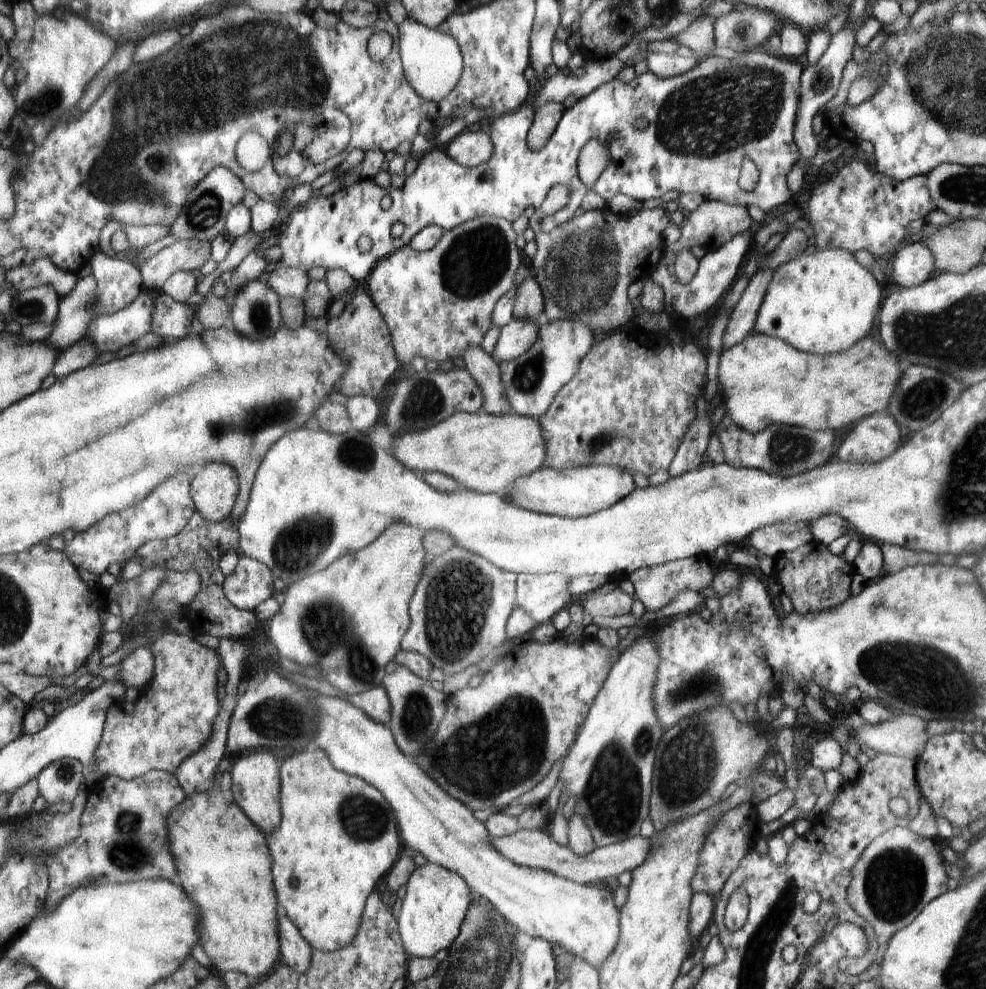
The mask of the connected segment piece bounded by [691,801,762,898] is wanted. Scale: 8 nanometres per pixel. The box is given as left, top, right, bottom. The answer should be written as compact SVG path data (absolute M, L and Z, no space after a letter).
M750 801L743 802L729 811L726 811L721 819L715 824L714 828L707 834L703 847L701 848L699 857L700 864L694 874L691 887L693 892L705 892L706 894L712 895L715 898L722 890L724 883L729 879L729 876L737 870L740 861L756 846L755 842L760 838L758 833L758 823L762 821L756 810L756 805Z

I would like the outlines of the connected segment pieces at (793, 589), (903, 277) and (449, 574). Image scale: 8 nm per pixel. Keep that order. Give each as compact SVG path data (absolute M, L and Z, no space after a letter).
M816 539L796 550L778 553L773 556L773 560L773 574L798 614L823 613L851 597L850 586L854 574L857 573L854 564L847 562L842 555L832 554L825 544Z
M924 243L904 245L894 254L889 269L894 284L900 287L915 287L924 284L935 270L935 258Z
M434 529L422 538L428 558L434 560L424 570L424 582L419 582L420 590L414 591L409 602L412 622L401 640L402 650L421 654L433 667L440 668L446 679L473 664L487 665L486 656L507 640L507 622L518 605L518 574L502 570L466 549L454 548L456 544L449 532Z

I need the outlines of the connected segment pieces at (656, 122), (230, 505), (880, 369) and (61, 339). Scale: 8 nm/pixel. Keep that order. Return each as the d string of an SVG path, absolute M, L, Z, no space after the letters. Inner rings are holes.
M744 51L732 59L710 56L704 60L699 60L699 63L692 70L675 77L663 79L649 71L640 76L635 76L634 79L628 83L624 83L623 81L614 78L610 82L599 86L584 98L579 99L571 108L565 109L557 129L552 133L551 139L548 140L540 150L532 149L527 142L527 134L530 132L532 124L534 124L536 108L532 103L521 106L514 114L505 114L504 116L494 117L490 121L493 153L486 162L479 164L478 166L465 167L450 158L446 152L433 148L430 152L419 156L417 159L418 167L416 168L416 173L413 176L406 176L407 178L404 188L401 190L391 186L386 189L376 185L373 179L361 178L361 180L354 182L354 184L350 184L348 187L341 187L330 197L324 198L320 194L313 194L306 204L301 205L299 208L292 209L290 215L286 218L286 223L280 230L278 230L278 235L275 235L280 238L277 245L280 245L280 248L282 249L282 257L278 264L282 264L285 267L304 267L306 270L310 270L314 267L318 268L318 266L320 266L320 268L326 268L328 271L332 269L342 269L348 271L348 274L351 274L356 282L362 282L362 280L366 278L366 274L378 264L380 258L388 258L398 249L402 249L403 246L410 244L412 238L415 237L415 234L422 232L428 225L439 226L446 232L455 229L458 225L462 225L463 222L488 215L514 222L518 216L524 214L524 210L526 210L528 206L534 206L535 209L541 207L544 198L546 198L546 195L550 192L550 188L556 184L568 184L572 187L572 198L570 198L570 202L568 202L562 212L553 214L554 226L557 228L562 223L566 224L567 221L574 220L574 212L583 205L586 194L590 192L600 195L603 200L607 202L613 196L622 193L634 200L639 200L641 203L650 200L650 198L662 197L666 192L670 192L670 190L676 190L676 192L679 193L690 192L690 194L692 194L692 192L698 192L704 199L710 199L711 201L722 201L731 205L745 207L748 207L749 204L755 204L766 214L771 208L776 208L776 206L780 206L780 204L786 204L788 198L792 196L790 190L788 190L788 186L786 186L786 174L788 174L788 160L790 160L790 162L796 162L796 160L798 160L798 150L796 150L797 144L794 144L795 140L792 140L792 134L790 134L790 132L792 132L792 128L796 128L799 110L799 86L804 65L802 60L794 60L784 56L770 56L764 52ZM594 137L601 138L609 144L613 160L606 167L606 170L600 174L598 180L594 182L589 190L579 177L577 168L580 151L584 148L584 145ZM744 158L748 158L748 160L754 162L754 166L757 166L759 174L757 187L750 192L741 189L738 185L738 177L740 176L740 169L742 168L742 160L744 160ZM362 235L368 235L373 241L373 247L370 252L364 253L358 249L358 240L360 240L360 236Z
M206 464L190 479L196 511L213 523L231 517L239 496L239 475L233 466Z
M750 332L741 343L723 349L720 355L718 382L719 396L734 425L745 431L761 433L767 426L788 424L788 426L806 426L812 430L838 430L840 426L850 426L856 420L870 416L874 412L882 412L890 396L898 389L901 371L892 354L886 354L886 348L872 342L870 338L860 340L848 352L835 355L815 355L793 347L762 333Z
M93 275L78 276L75 289L59 302L57 325L46 342L61 352L84 338L93 318L100 315L95 311L96 302L97 284Z

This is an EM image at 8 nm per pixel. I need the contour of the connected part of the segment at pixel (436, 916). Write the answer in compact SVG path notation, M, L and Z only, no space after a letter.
M428 861L415 867L409 876L406 897L402 903L399 925L403 947L410 958L432 958L438 950L446 952L458 934L470 906L468 883L456 872Z

